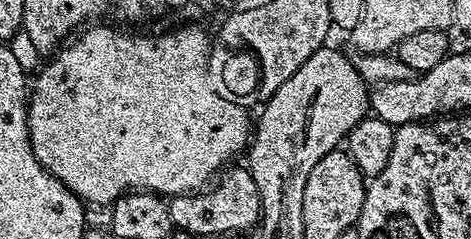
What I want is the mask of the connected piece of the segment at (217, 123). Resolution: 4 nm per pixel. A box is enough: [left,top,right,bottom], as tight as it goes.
[27,23,253,207]

